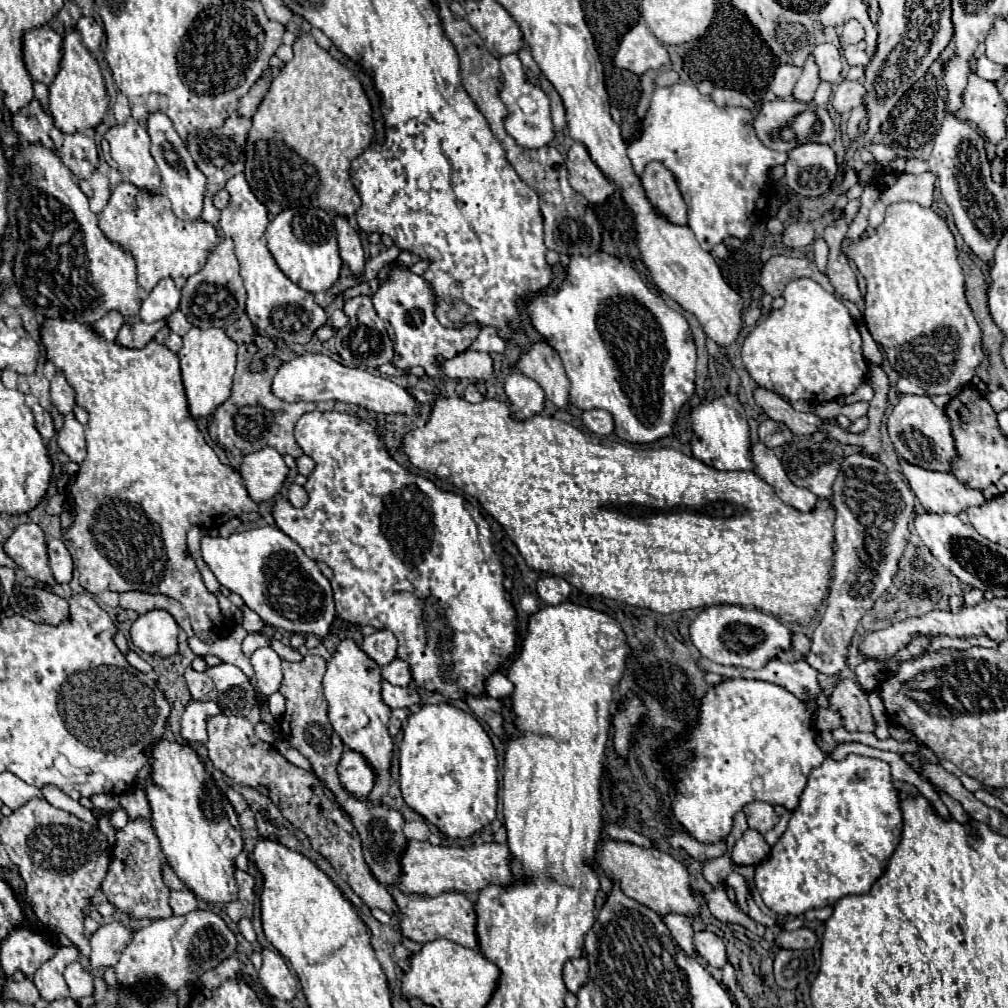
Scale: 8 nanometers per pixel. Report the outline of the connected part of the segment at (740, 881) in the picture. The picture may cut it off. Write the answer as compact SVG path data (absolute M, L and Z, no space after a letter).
M735 866L732 867L732 872L729 874L726 880L726 884L731 886L736 893L736 897L740 906L740 909L745 913L748 914L748 905L747 905L747 883L746 880L737 872L735 872Z

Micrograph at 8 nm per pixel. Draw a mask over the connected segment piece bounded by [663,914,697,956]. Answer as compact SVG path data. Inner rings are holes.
M665 914L663 916L663 922L665 926L671 930L671 936L675 938L675 942L691 956L697 956L695 954L695 948L693 948L693 928L691 928L691 922L687 916L683 914Z

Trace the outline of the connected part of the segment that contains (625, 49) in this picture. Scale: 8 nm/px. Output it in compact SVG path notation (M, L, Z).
M645 24L633 26L621 40L613 64L641 76L647 70L659 70L669 62L665 46L649 32Z

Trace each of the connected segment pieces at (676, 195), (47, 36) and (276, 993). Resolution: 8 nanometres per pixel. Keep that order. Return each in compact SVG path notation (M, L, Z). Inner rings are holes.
M649 162L641 176L647 198L655 210L675 224L687 224L687 206L677 188L673 174L663 166L663 162Z
M49 26L33 28L23 34L23 62L33 80L51 84L61 60L61 34Z
M263 948L263 966L259 970L259 982L269 996L277 1000L293 1000L297 992L297 978L287 968L285 960L277 951Z

